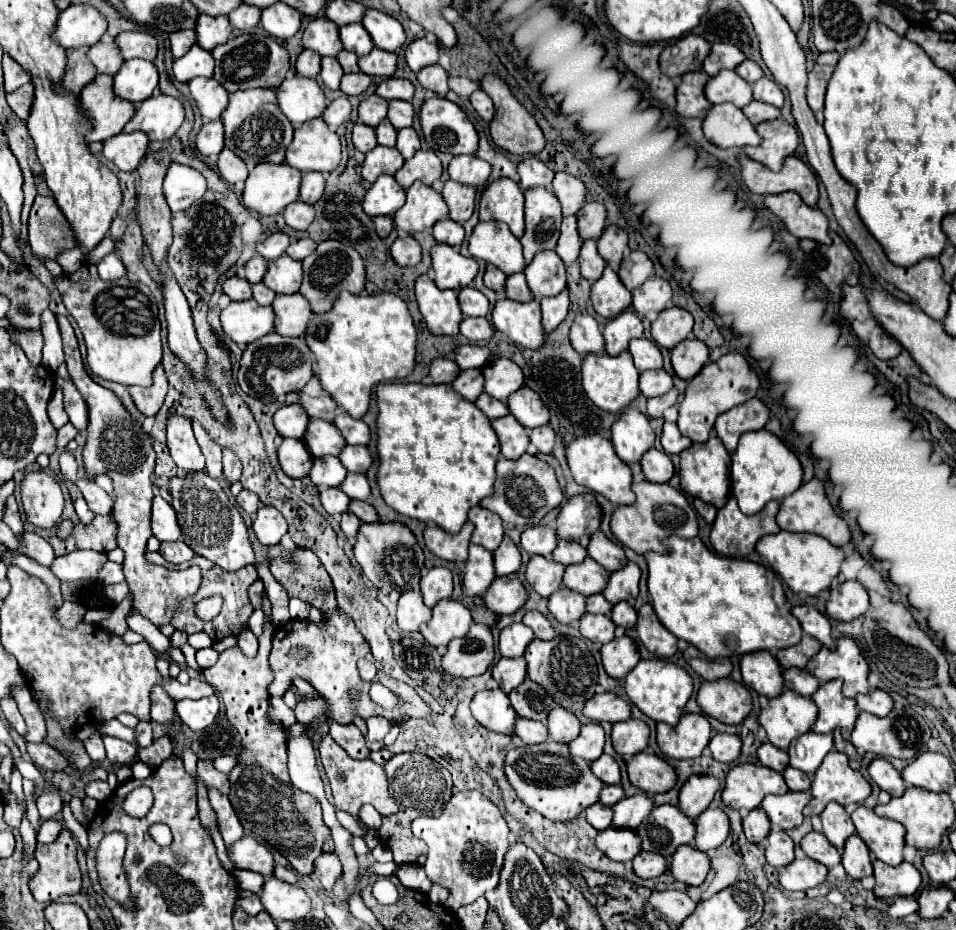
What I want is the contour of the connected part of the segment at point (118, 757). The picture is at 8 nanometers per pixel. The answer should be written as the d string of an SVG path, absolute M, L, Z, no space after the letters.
M102 736L106 752L108 752L108 760L114 766L130 766L136 760L136 746L130 742L124 742L120 738L112 738L112 736Z

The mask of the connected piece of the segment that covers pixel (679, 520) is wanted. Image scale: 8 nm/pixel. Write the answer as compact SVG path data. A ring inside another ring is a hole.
M648 480L632 484L632 490L636 494L636 502L630 506L614 508L610 520L610 530L616 536L616 540L622 542L622 546L632 548L636 554L644 554L648 550L666 552L666 548L662 546L664 538L672 534L680 538L694 538L698 534L696 512L682 492L674 490L668 484L652 484Z

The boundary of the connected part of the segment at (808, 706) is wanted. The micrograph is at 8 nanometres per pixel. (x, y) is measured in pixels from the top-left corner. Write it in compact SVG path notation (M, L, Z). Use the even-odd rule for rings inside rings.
M784 688L780 696L770 698L768 706L760 710L758 722L766 730L768 742L786 750L794 738L812 728L816 714L816 704L810 698Z

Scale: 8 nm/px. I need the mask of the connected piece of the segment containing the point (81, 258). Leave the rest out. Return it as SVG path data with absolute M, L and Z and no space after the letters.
M76 247L62 251L56 260L62 267L63 272L72 273L82 266L82 262L85 263L85 255L83 255L79 247Z

